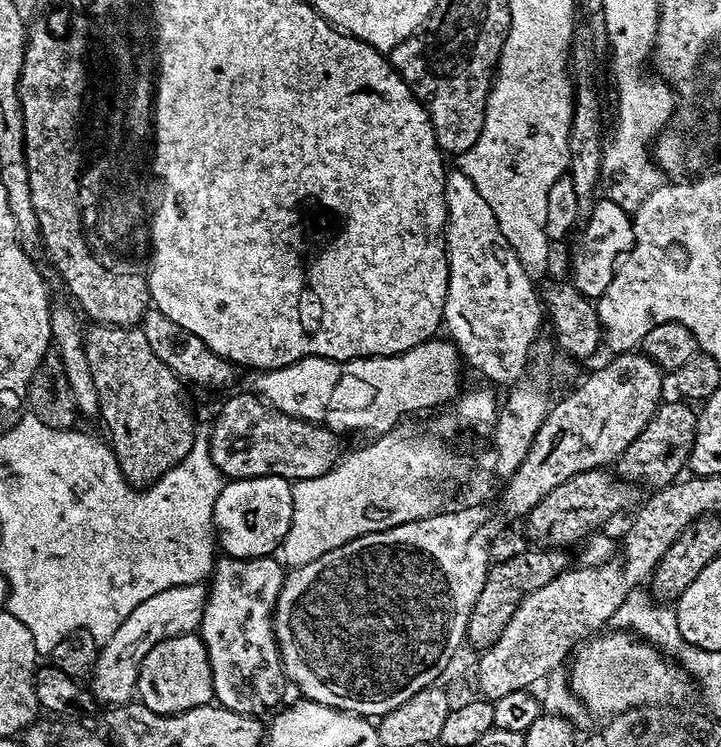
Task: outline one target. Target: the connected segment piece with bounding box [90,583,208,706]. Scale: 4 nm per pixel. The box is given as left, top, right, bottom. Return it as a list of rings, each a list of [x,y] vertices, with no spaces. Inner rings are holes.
[[[203,583],[176,586],[170,590],[162,590],[162,594],[154,594],[154,598],[146,598],[142,606],[134,606],[134,610],[114,630],[111,638],[103,641],[100,657],[90,677],[90,691],[97,701],[107,706],[127,704],[137,695],[136,679],[140,676],[140,663],[166,638],[186,636],[195,633],[202,622],[204,604],[208,600],[208,588]]]

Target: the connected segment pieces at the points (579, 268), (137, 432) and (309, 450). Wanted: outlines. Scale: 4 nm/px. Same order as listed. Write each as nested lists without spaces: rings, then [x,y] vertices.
[[[600,198],[593,203],[587,213],[582,227],[579,229],[580,241],[576,244],[576,253],[572,256],[572,277],[570,283],[573,288],[580,291],[581,296],[599,298],[610,286],[610,278],[614,278],[616,265],[624,253],[632,248],[634,230],[632,229],[632,216],[622,206],[618,206],[613,200]]]
[[[93,323],[92,329],[87,329],[84,332],[84,349],[86,350],[86,358],[90,362],[90,374],[94,374],[94,390],[98,390],[98,402],[100,403],[99,419],[104,420],[104,424],[108,427],[108,432],[112,435],[110,439],[110,447],[112,453],[116,455],[118,466],[122,470],[122,474],[128,479],[129,484],[133,486],[147,486],[153,484],[156,479],[162,474],[166,474],[178,462],[182,462],[186,458],[186,454],[190,454],[192,448],[197,447],[196,441],[196,420],[192,417],[192,412],[188,409],[188,404],[184,401],[184,396],[180,393],[182,381],[179,376],[176,376],[174,370],[170,370],[165,363],[161,361],[150,350],[150,345],[146,342],[146,335],[140,326],[130,328],[113,328],[111,324]]]
[[[245,390],[237,396],[232,396],[220,408],[220,417],[212,428],[212,437],[207,437],[210,454],[214,458],[214,466],[221,477],[228,480],[245,480],[259,476],[281,476],[289,482],[318,478],[336,467],[342,459],[340,452],[341,437],[331,428],[323,424],[312,424],[308,420],[299,420],[290,414],[280,412],[271,404],[265,402],[259,395]]]

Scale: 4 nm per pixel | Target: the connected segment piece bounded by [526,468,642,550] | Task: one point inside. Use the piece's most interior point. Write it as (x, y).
(575, 509)

